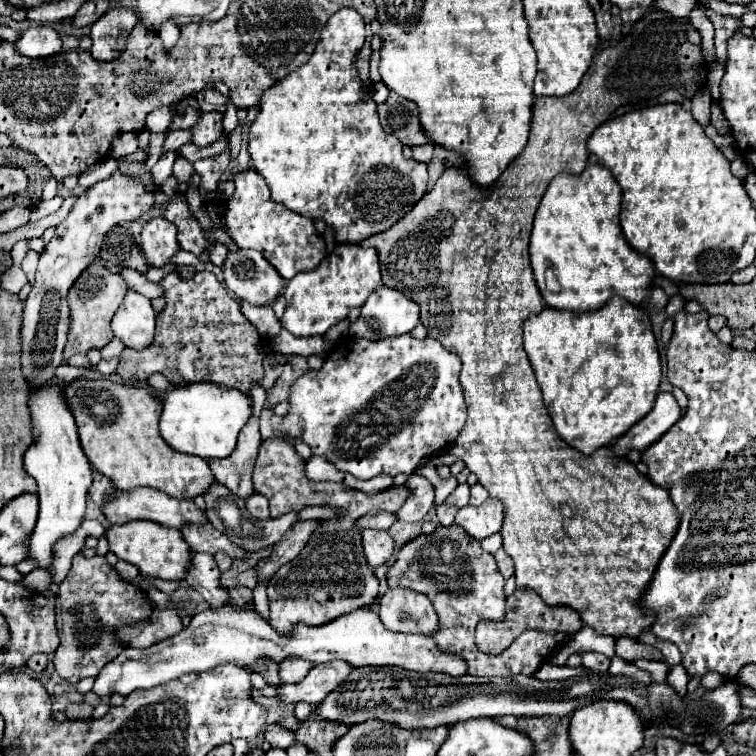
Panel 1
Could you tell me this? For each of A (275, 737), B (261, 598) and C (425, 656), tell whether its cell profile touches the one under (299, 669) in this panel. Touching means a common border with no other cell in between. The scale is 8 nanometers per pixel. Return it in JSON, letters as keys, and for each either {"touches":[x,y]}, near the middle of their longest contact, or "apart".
{"A":"apart","B":"apart","C":{"touches":[298,657]}}

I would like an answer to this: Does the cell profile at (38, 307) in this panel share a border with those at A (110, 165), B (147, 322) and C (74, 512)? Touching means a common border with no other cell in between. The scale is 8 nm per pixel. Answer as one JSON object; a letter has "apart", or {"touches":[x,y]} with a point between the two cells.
{"A":{"touches":[103,179]},"B":"apart","C":{"touches":[43,384]}}

